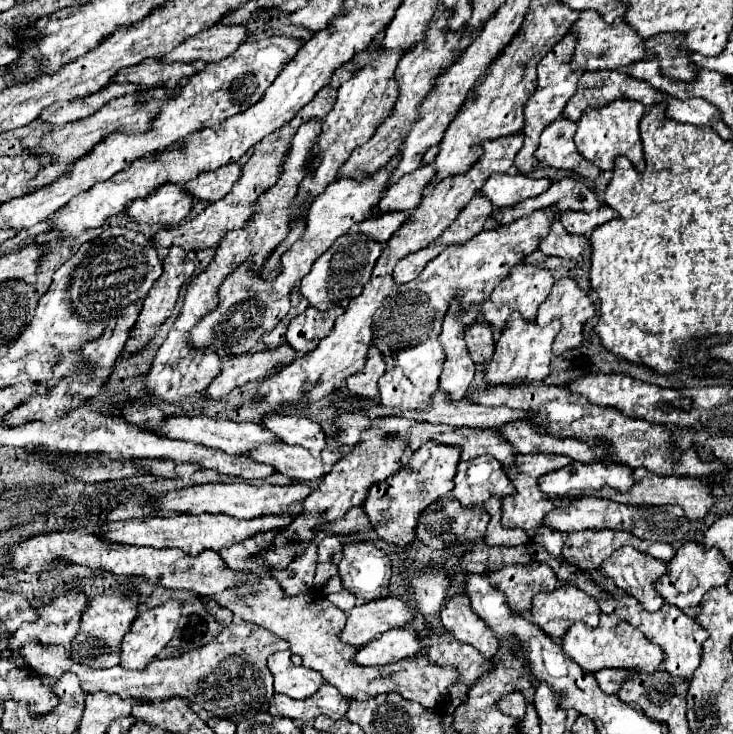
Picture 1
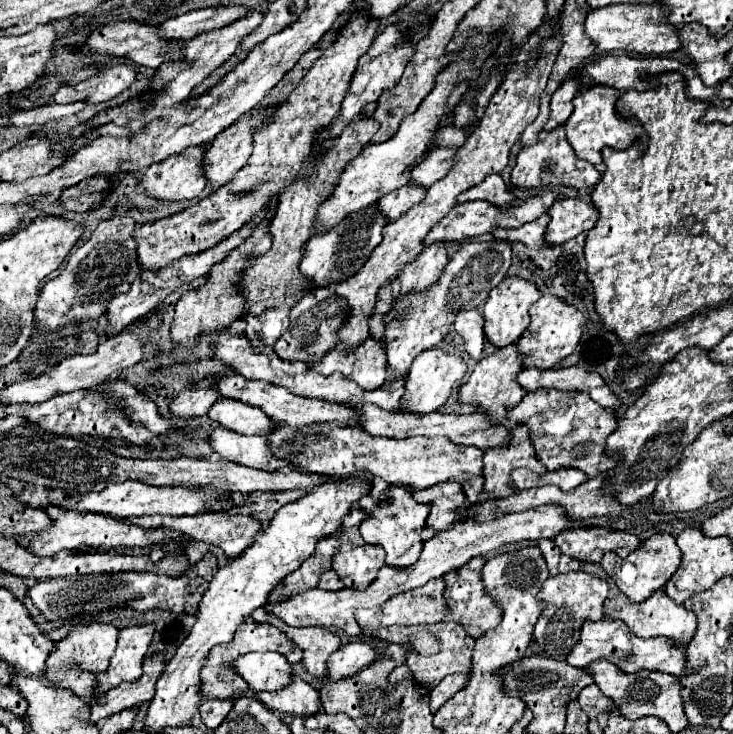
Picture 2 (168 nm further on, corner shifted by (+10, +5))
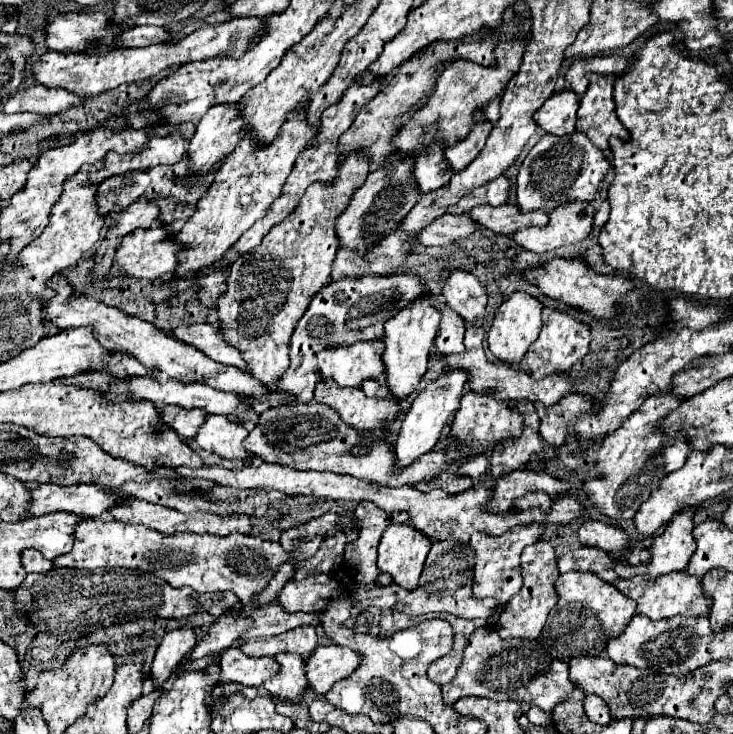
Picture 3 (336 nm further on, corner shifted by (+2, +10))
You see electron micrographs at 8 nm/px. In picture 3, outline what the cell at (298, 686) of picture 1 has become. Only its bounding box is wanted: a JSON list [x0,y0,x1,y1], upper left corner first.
[219,646,279,688]

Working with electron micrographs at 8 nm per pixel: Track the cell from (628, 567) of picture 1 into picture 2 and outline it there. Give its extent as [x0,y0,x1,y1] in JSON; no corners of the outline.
[601,533,681,603]

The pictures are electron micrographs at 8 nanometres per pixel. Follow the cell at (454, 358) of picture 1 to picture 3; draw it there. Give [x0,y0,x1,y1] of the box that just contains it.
[395,370,469,466]

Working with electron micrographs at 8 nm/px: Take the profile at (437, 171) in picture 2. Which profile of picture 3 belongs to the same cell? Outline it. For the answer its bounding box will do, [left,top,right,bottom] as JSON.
[445,112,493,172]

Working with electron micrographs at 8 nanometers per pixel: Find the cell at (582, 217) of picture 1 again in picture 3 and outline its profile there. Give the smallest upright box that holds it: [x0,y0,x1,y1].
[515,200,595,252]

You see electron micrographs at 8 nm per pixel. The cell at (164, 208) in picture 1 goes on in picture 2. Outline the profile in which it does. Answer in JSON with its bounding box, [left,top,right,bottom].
[139,145,205,201]

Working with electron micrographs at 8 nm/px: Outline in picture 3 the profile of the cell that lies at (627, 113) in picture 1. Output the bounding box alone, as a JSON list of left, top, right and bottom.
[577,76,629,158]

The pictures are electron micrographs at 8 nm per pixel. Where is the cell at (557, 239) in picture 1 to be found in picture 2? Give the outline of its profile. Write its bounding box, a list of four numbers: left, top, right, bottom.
[493,215,549,249]

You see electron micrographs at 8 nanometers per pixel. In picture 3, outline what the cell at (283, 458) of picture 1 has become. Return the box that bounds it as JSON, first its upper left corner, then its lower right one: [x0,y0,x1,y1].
[195,416,259,462]

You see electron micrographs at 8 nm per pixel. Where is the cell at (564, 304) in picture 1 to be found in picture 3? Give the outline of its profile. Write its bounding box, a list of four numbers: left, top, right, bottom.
[525,308,591,378]

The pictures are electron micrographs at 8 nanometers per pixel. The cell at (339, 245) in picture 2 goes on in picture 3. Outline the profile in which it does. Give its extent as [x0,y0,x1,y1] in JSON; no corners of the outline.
[335,158,419,256]

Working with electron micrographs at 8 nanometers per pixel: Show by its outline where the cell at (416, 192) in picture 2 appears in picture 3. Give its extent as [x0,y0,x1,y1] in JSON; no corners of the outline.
[413,144,453,194]

